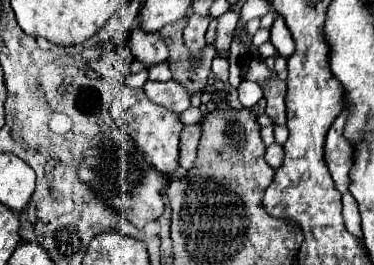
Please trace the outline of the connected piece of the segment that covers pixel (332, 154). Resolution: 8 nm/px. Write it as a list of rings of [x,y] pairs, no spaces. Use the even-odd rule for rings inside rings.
[[[343,111],[333,125],[327,131],[325,137],[325,163],[329,167],[329,173],[333,177],[335,189],[339,193],[347,193],[349,189],[349,169],[353,165],[353,153],[351,153],[351,145],[347,143],[347,139],[343,137],[343,125],[347,121],[347,111]]]

